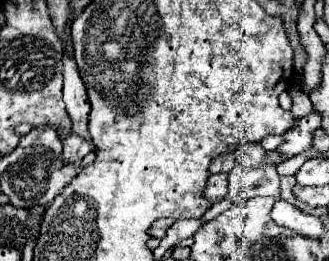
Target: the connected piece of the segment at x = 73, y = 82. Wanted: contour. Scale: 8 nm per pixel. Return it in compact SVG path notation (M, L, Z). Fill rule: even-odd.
M63 55L63 77L65 77L65 85L63 85L63 101L67 105L67 113L71 117L73 123L73 133L83 137L85 141L89 141L89 145L93 145L89 131L87 131L87 119L89 119L89 99L87 99L87 91L85 85L79 77L75 59L71 55Z

